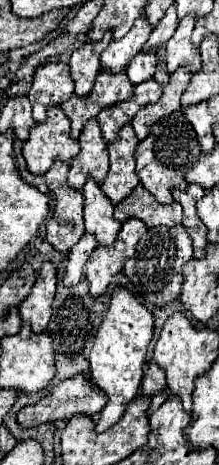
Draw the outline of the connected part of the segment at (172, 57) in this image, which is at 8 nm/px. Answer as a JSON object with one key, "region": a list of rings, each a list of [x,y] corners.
{"region":[[[182,18],[174,36],[170,38],[170,42],[166,42],[164,48],[166,48],[168,74],[176,72],[180,66],[184,66],[190,74],[196,74],[202,68],[200,50],[194,48],[190,42],[192,28],[194,28],[194,18]]]}

